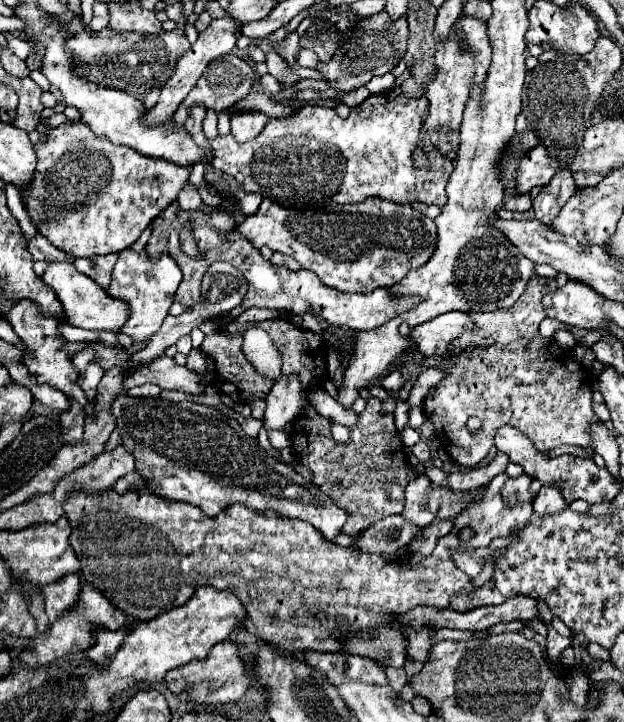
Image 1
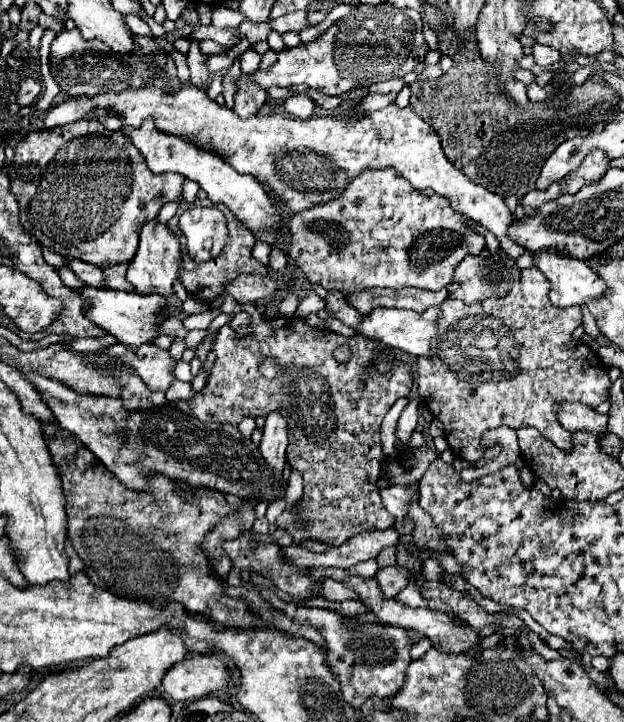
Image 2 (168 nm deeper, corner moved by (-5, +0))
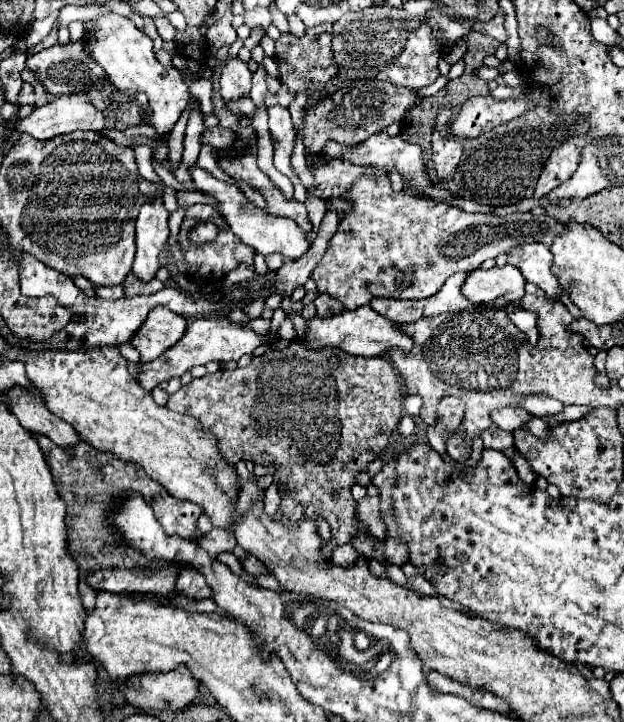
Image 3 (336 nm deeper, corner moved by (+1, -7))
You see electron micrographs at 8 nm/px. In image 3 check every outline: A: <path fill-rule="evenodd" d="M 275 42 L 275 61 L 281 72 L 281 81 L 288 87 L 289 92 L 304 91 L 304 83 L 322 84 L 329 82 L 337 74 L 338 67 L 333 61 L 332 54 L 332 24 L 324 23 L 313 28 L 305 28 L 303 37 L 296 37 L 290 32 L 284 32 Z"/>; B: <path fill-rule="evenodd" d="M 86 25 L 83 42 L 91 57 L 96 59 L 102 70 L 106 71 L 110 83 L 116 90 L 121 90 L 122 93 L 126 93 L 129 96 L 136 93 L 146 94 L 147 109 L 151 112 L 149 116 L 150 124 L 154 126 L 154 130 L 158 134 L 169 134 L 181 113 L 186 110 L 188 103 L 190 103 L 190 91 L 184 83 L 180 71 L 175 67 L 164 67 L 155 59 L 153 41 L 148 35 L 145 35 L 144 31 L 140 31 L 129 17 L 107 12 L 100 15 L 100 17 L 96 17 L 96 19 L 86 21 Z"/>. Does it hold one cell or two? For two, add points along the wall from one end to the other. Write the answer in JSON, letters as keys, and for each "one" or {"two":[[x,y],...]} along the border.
{"A":"one","B":"one"}

